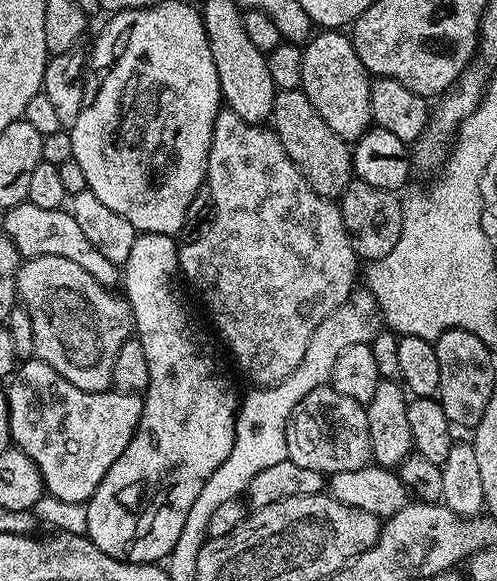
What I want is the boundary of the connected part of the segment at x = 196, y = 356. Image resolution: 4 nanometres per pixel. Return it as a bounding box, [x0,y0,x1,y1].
[86,233,241,565]

